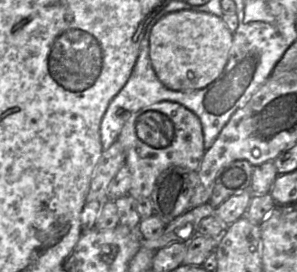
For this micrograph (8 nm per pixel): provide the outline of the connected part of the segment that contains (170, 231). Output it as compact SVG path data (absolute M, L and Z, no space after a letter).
M207 202L192 209L188 209L184 214L176 217L166 225L162 234L155 239L141 240L141 247L158 251L172 243L191 241L197 235L200 222L215 212L215 208Z

